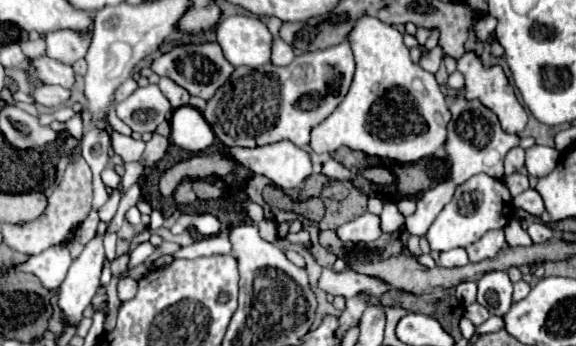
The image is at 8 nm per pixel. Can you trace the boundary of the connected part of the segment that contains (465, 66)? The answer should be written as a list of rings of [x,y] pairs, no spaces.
[[[464,53],[460,59],[458,59],[458,71],[466,77],[466,99],[480,99],[488,109],[492,109],[498,119],[500,119],[500,125],[506,133],[522,133],[524,127],[526,127],[526,121],[528,121],[528,115],[526,115],[526,109],[520,105],[520,101],[516,99],[516,93],[514,93],[514,87],[510,85],[510,81],[506,79],[504,71],[496,65],[496,67],[490,67],[490,69],[484,69],[478,55],[474,53]]]

